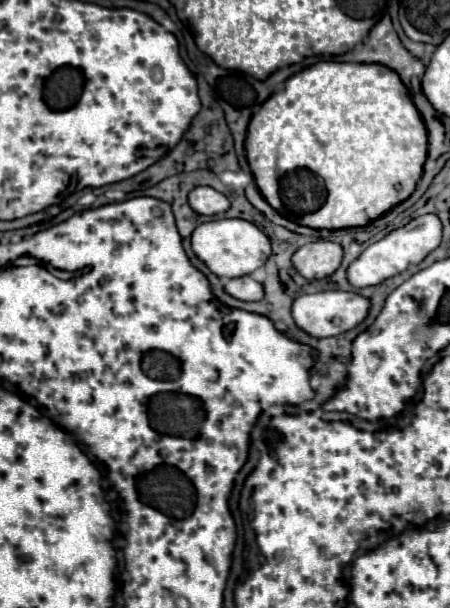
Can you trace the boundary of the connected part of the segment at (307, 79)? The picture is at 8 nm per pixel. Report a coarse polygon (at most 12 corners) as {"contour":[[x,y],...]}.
{"contour":[[318,62],[252,116],[280,216],[366,226],[428,134],[382,64]]}

